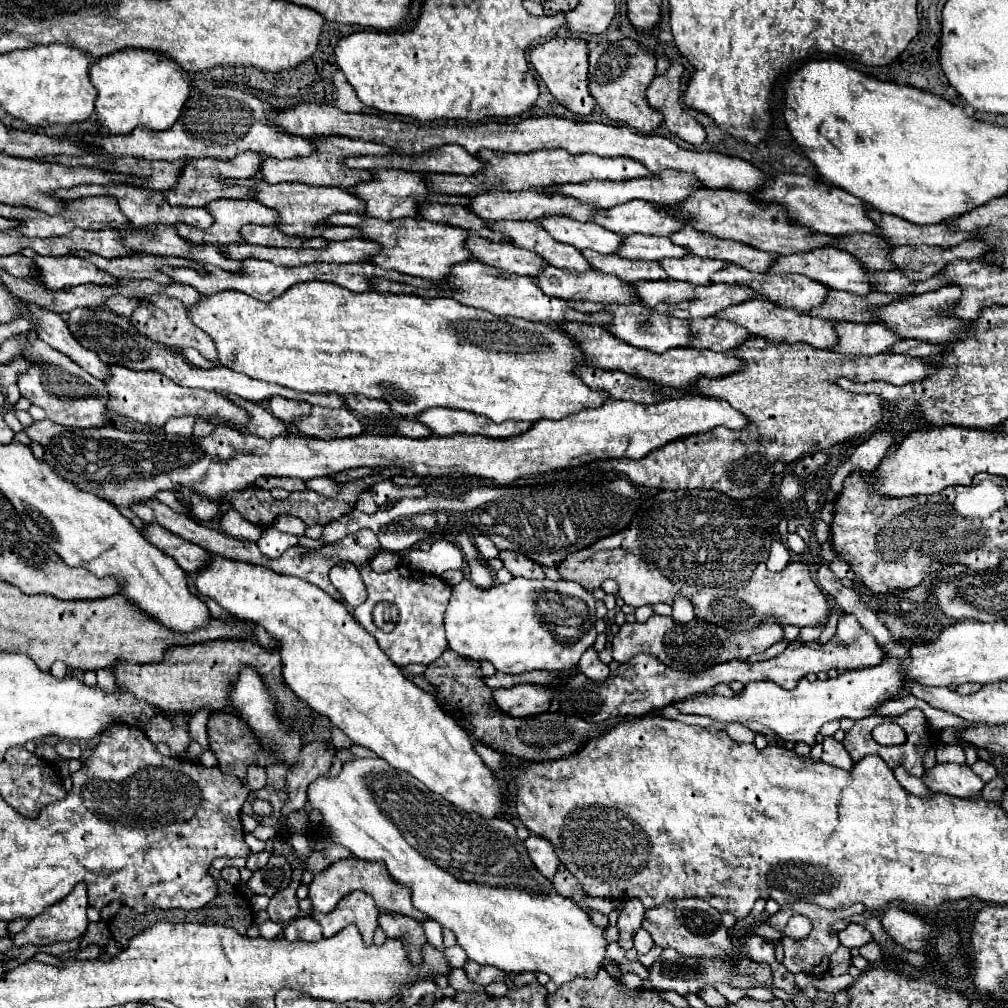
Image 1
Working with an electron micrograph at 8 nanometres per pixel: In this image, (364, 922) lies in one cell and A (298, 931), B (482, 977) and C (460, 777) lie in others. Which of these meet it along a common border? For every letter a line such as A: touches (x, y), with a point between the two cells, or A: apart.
A: touches (319, 924)
B: apart
C: apart

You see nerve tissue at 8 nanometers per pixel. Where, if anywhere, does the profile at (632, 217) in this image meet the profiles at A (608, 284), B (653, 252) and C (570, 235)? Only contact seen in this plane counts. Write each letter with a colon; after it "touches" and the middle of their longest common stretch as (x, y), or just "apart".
A: apart
B: touches (646, 234)
C: touches (606, 228)

